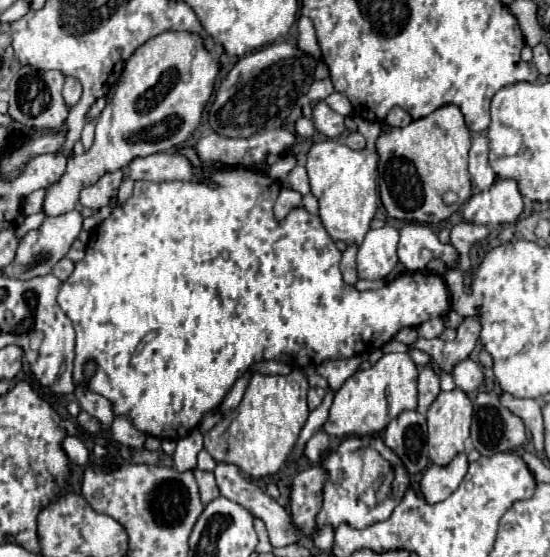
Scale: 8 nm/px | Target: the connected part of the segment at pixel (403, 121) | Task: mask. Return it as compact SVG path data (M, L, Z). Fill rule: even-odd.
M395 107L395 109L391 109L389 111L389 115L385 117L385 123L387 125L391 125L391 127L405 127L405 125L409 125L413 119L411 119L411 115L407 113L407 111L403 111L401 107Z

